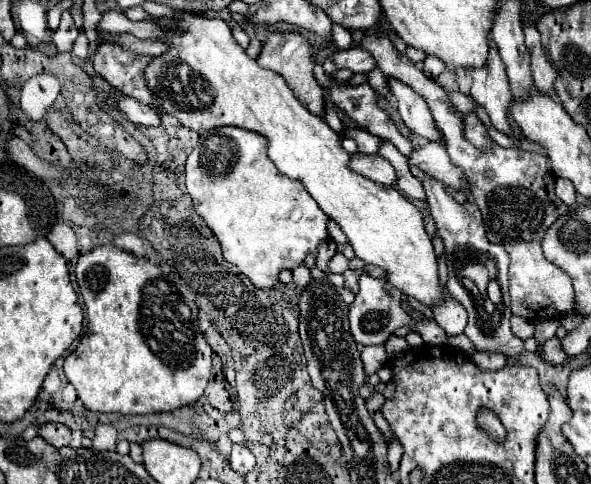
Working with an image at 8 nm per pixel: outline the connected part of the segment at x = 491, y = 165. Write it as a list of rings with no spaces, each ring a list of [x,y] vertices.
[[[362,32],[362,40],[358,44],[358,48],[366,50],[374,60],[376,66],[386,74],[386,76],[396,76],[400,80],[404,80],[404,84],[412,86],[416,92],[420,92],[424,96],[424,100],[428,102],[428,108],[446,140],[446,150],[448,156],[452,160],[454,166],[462,168],[466,182],[468,182],[468,190],[476,202],[476,206],[480,208],[484,222],[486,222],[486,230],[488,230],[488,240],[494,244],[502,244],[510,256],[510,298],[512,298],[512,314],[516,316],[524,316],[532,322],[540,322],[546,318],[560,318],[566,312],[574,310],[574,288],[572,288],[572,280],[568,274],[564,274],[558,266],[550,264],[540,248],[542,236],[544,232],[550,228],[550,224],[564,212],[568,212],[568,206],[564,206],[564,202],[560,202],[554,194],[554,174],[550,170],[548,158],[540,156],[540,154],[532,154],[532,152],[524,152],[520,148],[502,148],[502,146],[492,146],[488,152],[480,152],[478,148],[474,148],[472,144],[468,144],[468,140],[464,140],[462,136],[462,114],[456,112],[446,96],[446,92],[438,86],[438,82],[430,80],[422,70],[418,70],[414,66],[412,60],[408,60],[406,56],[402,56],[394,44],[388,38],[380,38],[378,34],[368,34]]]

